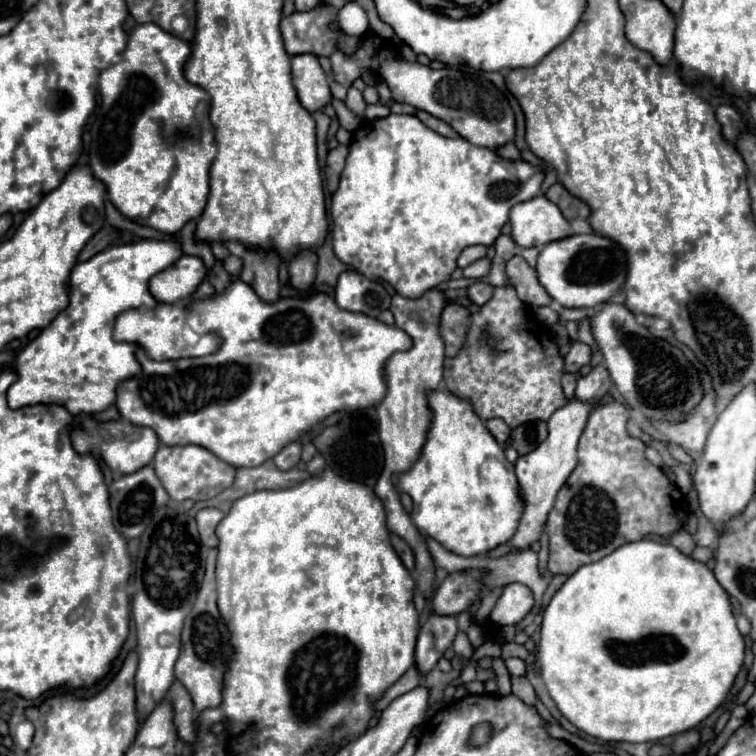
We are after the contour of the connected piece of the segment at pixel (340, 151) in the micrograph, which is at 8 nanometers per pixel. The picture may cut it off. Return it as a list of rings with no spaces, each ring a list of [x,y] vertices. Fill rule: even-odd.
[[[338,146],[338,148],[334,148],[334,150],[330,150],[330,154],[328,154],[328,166],[326,166],[326,178],[328,178],[328,182],[326,182],[326,186],[328,186],[328,190],[334,194],[336,192],[336,188],[338,188],[338,180],[340,180],[340,172],[342,172],[342,168],[344,168],[344,162],[346,162],[346,156],[348,156],[348,146]]]

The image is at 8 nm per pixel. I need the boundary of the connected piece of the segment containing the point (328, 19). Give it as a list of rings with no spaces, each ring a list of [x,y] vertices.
[[[316,6],[310,12],[294,12],[282,18],[280,30],[286,52],[290,56],[330,56],[336,50],[336,40],[340,36],[338,30],[328,28],[334,20],[336,14],[330,6]]]

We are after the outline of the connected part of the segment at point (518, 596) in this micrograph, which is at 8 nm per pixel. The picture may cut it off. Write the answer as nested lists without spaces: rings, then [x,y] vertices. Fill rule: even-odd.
[[[508,584],[490,612],[490,622],[498,628],[508,624],[518,624],[532,608],[534,608],[534,598],[530,588],[524,584]]]

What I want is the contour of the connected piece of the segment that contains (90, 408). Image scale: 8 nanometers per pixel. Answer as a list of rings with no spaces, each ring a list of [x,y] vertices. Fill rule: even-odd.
[[[138,238],[132,242],[112,244],[110,248],[94,254],[90,260],[76,264],[70,278],[70,304],[62,310],[42,332],[34,338],[10,366],[18,372],[18,380],[10,386],[10,406],[22,408],[30,404],[60,404],[66,406],[70,414],[94,414],[102,412],[116,400],[116,386],[132,376],[142,372],[140,362],[136,360],[136,344],[116,342],[112,338],[116,316],[124,310],[132,308],[156,308],[158,302],[152,298],[148,290],[148,282],[154,274],[168,268],[182,256],[182,246],[178,240],[154,240],[154,238]]]

